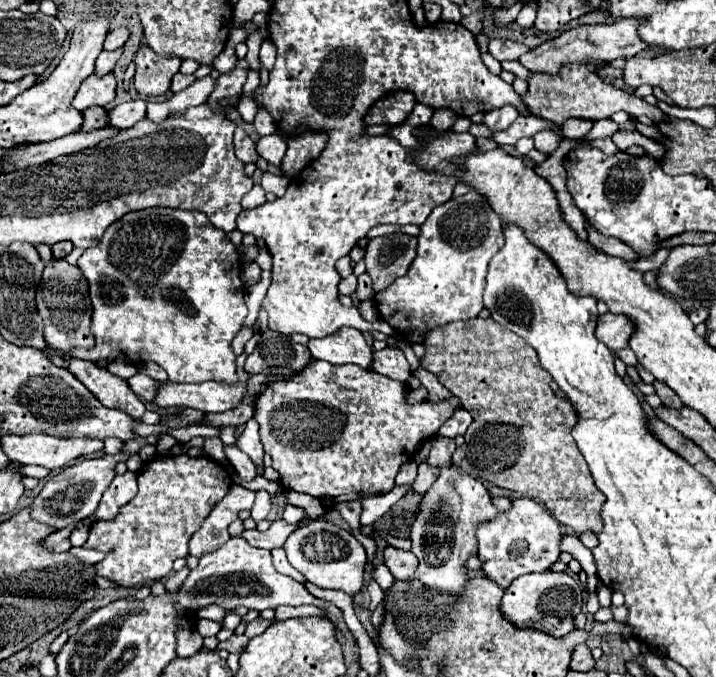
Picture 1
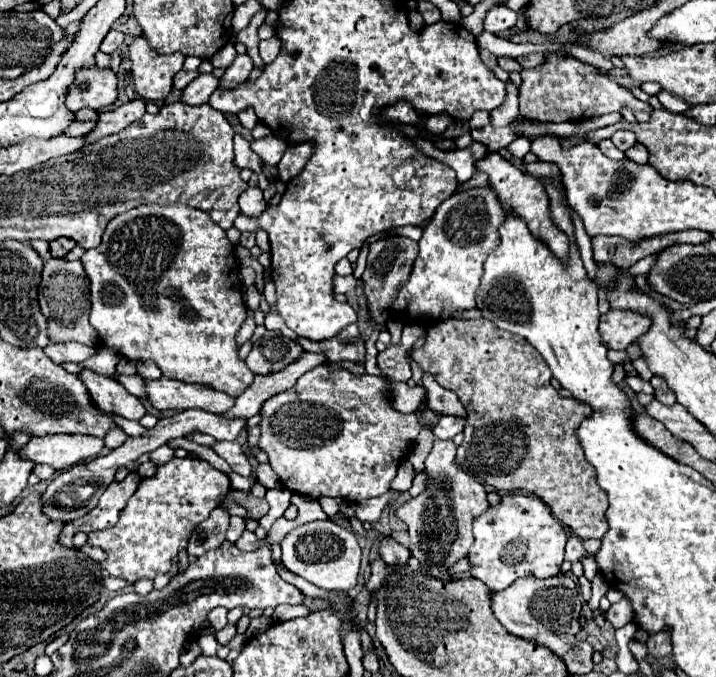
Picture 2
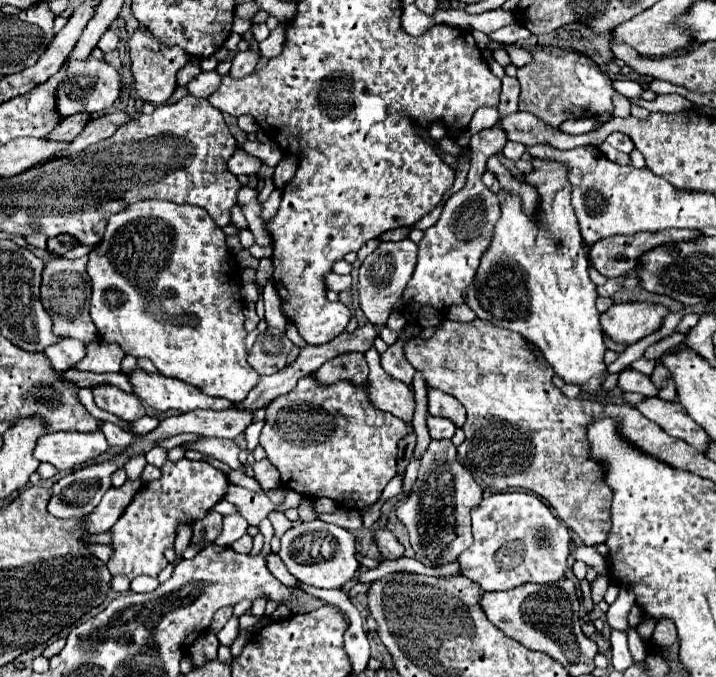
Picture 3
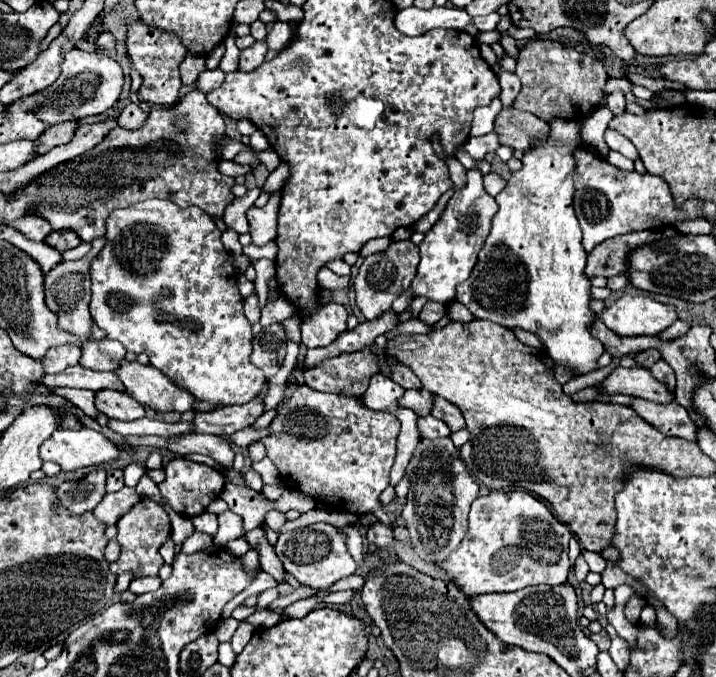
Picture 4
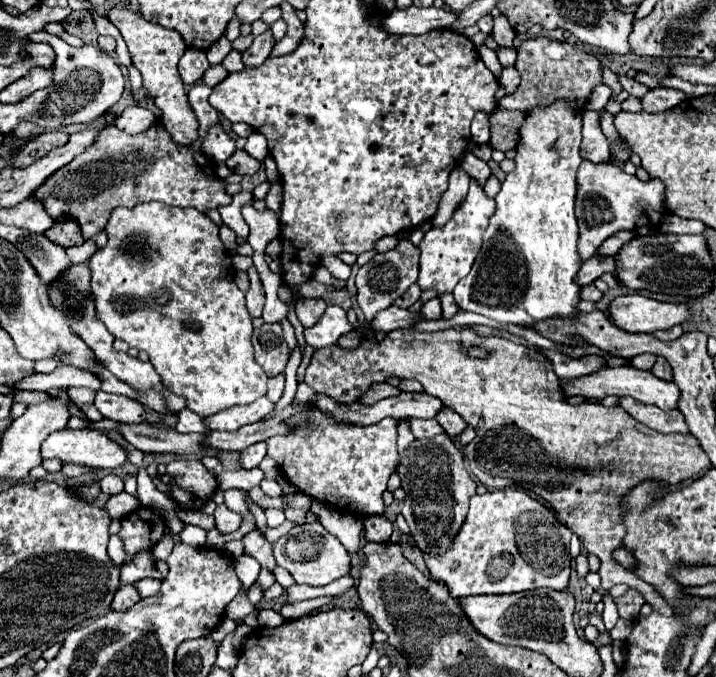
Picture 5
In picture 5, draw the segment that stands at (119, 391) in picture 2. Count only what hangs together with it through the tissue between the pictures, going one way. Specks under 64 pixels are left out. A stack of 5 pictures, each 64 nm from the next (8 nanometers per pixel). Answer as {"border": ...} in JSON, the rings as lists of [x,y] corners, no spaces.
{"border":[[[96,392],[94,400],[96,408],[102,412],[104,418],[110,418],[114,422],[126,422],[126,424],[138,424],[146,420],[144,406],[136,400],[118,396],[118,394],[106,394],[106,392]]]}

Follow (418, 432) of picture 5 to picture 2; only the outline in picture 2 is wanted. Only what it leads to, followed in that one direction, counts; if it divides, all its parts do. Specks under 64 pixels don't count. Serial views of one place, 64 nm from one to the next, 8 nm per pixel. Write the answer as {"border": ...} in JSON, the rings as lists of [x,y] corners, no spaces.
{"border":[[[440,416],[436,424],[432,424],[432,434],[440,440],[454,438],[458,432],[464,430],[466,418],[454,418],[454,416]]]}

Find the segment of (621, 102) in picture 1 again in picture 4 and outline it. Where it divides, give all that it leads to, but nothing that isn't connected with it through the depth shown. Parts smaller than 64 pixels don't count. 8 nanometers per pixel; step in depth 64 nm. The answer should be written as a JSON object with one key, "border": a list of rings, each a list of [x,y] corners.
{"border":[[[532,40],[518,54],[516,74],[522,80],[522,90],[512,106],[536,114],[546,122],[556,116],[568,120],[582,120],[594,108],[604,104],[602,88],[608,82],[604,64],[590,54],[576,52],[572,46],[550,40]]]}

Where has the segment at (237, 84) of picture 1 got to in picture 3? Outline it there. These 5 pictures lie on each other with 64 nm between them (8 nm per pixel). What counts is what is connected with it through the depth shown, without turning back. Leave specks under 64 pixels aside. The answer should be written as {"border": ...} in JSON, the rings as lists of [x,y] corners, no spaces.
{"border":[[[250,50],[240,52],[240,54],[234,58],[230,76],[232,76],[232,78],[244,78],[244,76],[252,74],[254,68],[256,68],[256,64],[258,64],[258,60],[260,60],[260,52],[250,52]]]}

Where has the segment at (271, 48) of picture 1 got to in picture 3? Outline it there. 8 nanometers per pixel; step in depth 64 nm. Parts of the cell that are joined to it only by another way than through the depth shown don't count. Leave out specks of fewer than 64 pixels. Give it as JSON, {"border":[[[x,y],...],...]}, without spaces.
{"border":[[[278,24],[278,26],[270,32],[270,36],[268,36],[264,42],[258,44],[258,46],[260,46],[260,54],[262,54],[264,58],[274,58],[274,56],[278,56],[278,54],[282,52],[284,40],[286,40],[286,28],[284,28],[284,24]]]}

